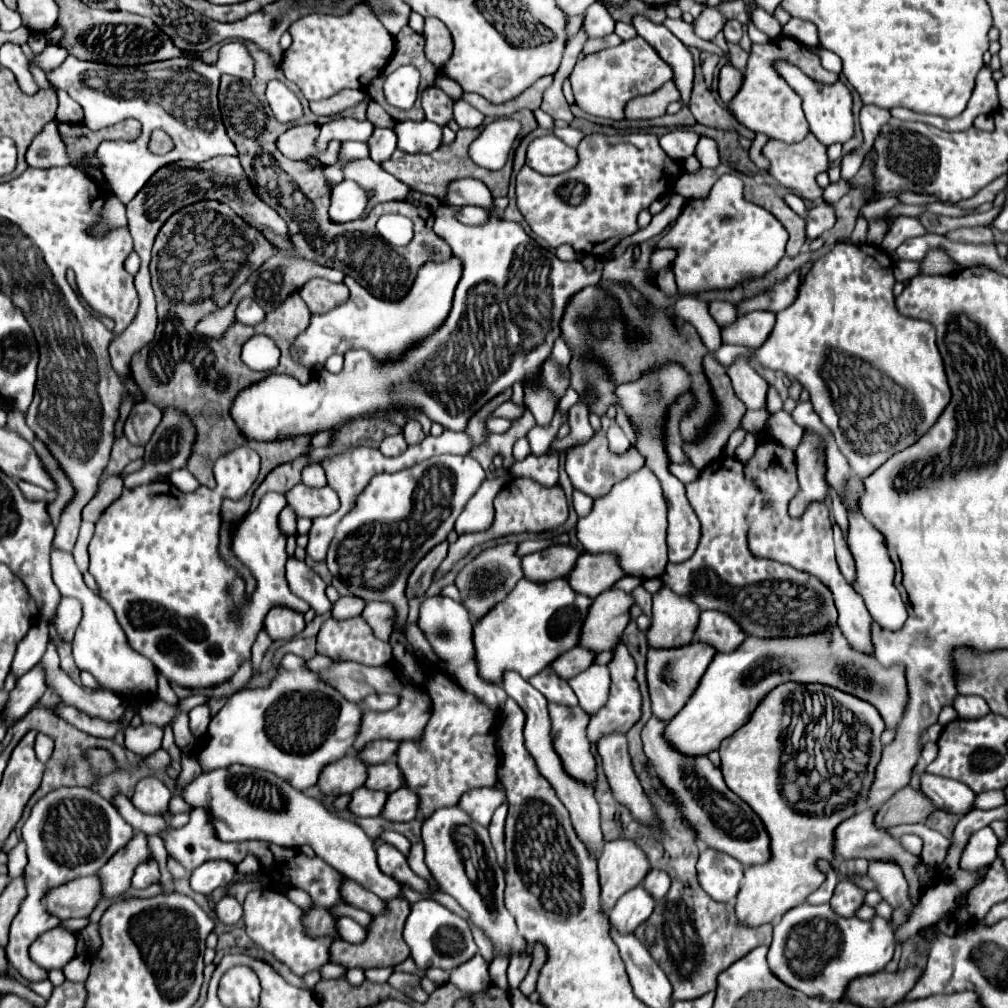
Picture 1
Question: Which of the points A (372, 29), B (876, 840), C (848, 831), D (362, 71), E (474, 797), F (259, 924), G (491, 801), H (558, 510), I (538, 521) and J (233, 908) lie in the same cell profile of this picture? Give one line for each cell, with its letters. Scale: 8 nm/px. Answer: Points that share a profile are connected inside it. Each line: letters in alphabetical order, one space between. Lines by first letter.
A D
B C
E G
F
H I
J

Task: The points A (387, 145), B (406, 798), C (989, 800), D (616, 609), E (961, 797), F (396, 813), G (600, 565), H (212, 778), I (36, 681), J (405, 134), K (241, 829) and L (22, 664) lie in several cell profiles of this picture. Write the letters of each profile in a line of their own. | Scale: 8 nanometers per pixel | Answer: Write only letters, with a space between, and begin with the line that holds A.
A
B F
C
D
E
G
H K
I
J
L

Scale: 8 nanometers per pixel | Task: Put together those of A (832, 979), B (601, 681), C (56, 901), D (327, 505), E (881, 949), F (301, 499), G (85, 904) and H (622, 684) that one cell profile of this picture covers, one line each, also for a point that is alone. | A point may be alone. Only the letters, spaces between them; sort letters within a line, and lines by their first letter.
A E
B
C G
D F
H

